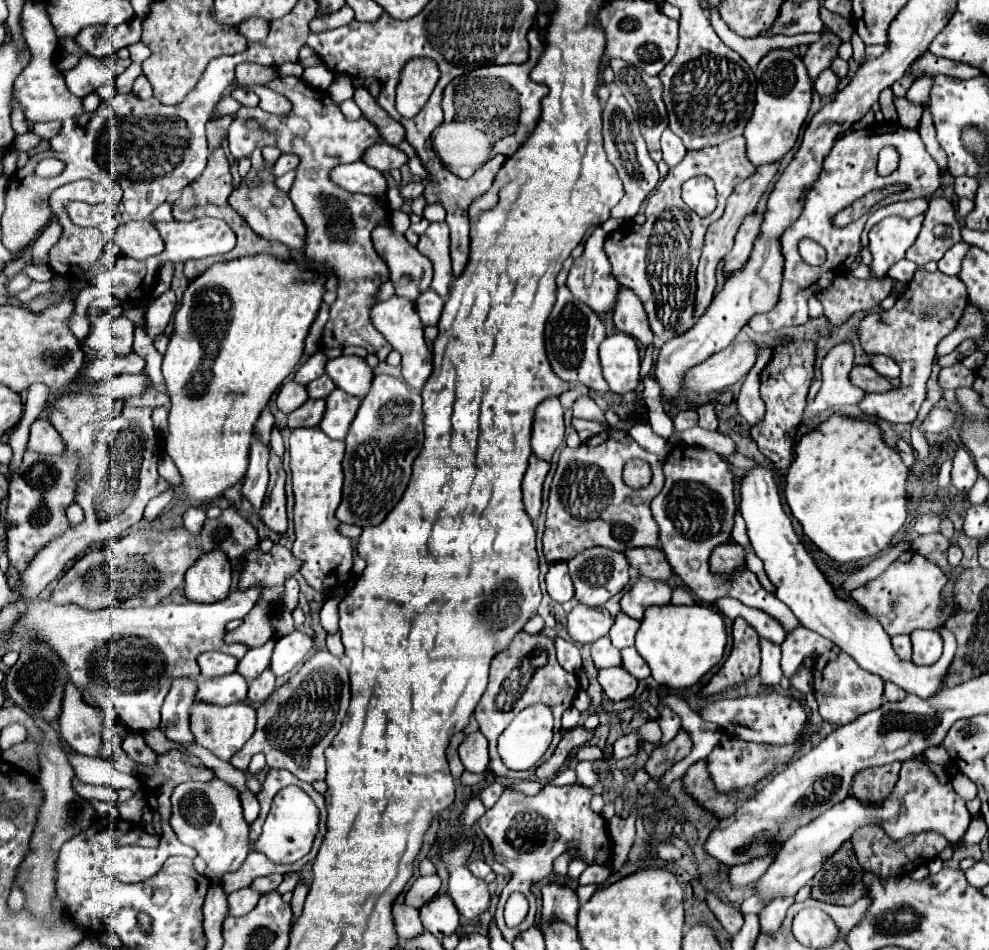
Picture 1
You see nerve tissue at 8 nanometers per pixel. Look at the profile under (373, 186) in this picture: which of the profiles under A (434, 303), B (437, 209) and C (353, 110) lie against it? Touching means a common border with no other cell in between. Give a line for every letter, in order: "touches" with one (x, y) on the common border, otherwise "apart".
A: apart
B: apart
C: apart

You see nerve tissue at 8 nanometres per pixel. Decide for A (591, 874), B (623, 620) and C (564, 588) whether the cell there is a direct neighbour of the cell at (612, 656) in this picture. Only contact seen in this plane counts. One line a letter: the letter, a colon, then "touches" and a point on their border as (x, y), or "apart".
A: apart
B: touches (612, 643)
C: apart

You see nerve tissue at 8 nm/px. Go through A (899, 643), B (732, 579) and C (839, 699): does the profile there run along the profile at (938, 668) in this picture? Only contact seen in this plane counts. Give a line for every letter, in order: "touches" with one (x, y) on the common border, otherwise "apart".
A: touches (896, 652)
B: touches (788, 608)
C: touches (843, 651)

